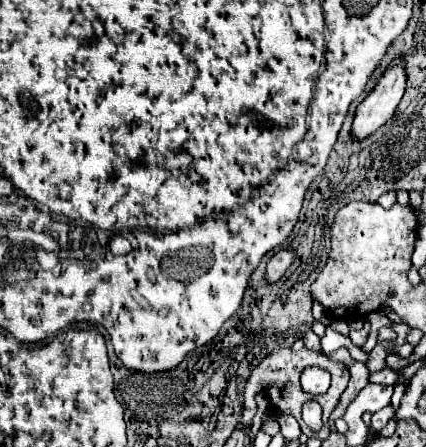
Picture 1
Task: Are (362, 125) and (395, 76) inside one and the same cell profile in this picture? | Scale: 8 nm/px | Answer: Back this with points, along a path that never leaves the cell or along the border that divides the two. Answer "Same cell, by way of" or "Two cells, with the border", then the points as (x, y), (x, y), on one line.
Same cell, by way of (364, 125), (388, 89)

